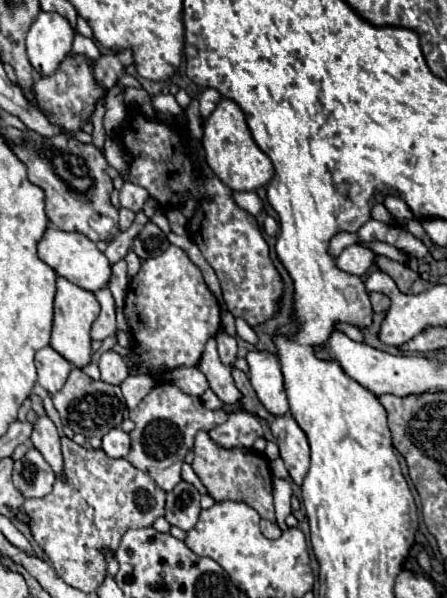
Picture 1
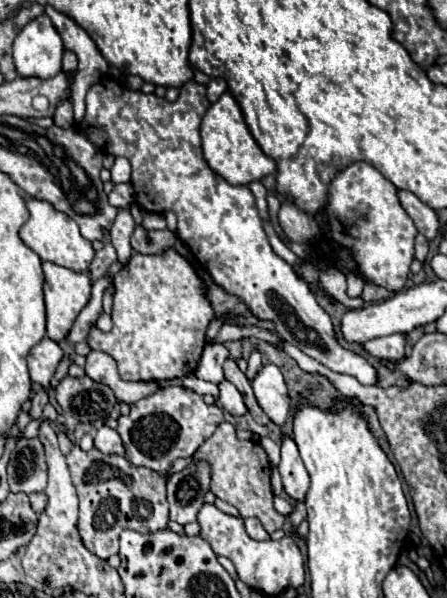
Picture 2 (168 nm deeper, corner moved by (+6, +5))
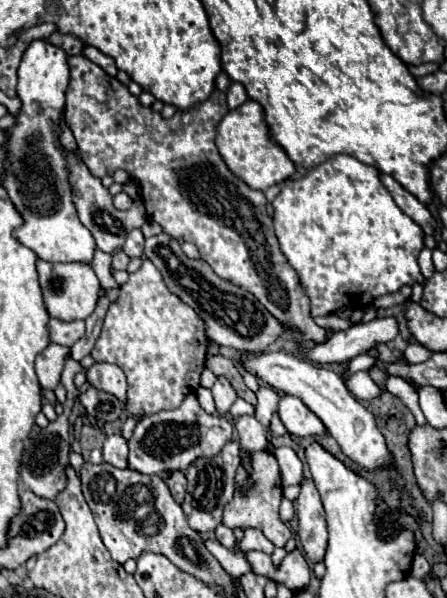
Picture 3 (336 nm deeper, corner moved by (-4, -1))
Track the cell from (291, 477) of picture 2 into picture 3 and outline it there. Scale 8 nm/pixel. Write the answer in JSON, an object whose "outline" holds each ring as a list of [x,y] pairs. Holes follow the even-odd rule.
{"outline":[[[302,481],[302,491],[300,497],[296,499],[296,515],[298,515],[298,537],[302,543],[304,557],[312,565],[324,561],[328,545],[326,513],[312,481]]]}

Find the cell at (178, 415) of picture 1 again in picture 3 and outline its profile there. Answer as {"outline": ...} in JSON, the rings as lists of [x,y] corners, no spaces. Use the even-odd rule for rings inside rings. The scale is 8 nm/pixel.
{"outline":[[[190,393],[180,407],[158,411],[138,421],[132,439],[128,441],[128,469],[146,475],[162,475],[164,471],[186,469],[200,457],[214,457],[232,437],[232,423],[220,415],[208,415],[194,393]]]}

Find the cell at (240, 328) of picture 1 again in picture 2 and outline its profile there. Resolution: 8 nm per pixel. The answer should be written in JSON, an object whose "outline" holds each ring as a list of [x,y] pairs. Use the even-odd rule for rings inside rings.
{"outline":[[[254,347],[252,355],[250,355],[250,359],[248,359],[248,371],[246,371],[248,379],[252,379],[252,377],[258,373],[258,369],[260,369],[260,367],[262,367],[262,355],[260,355],[258,347]]]}

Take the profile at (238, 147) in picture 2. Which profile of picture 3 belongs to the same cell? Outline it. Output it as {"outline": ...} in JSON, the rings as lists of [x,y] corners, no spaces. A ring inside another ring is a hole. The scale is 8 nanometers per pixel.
{"outline":[[[248,99],[248,103],[232,109],[218,125],[216,145],[222,159],[228,163],[230,171],[244,179],[252,189],[266,191],[268,187],[286,181],[294,175],[296,165],[290,161],[286,151],[270,139],[270,129],[264,119],[264,109],[260,103]]]}

